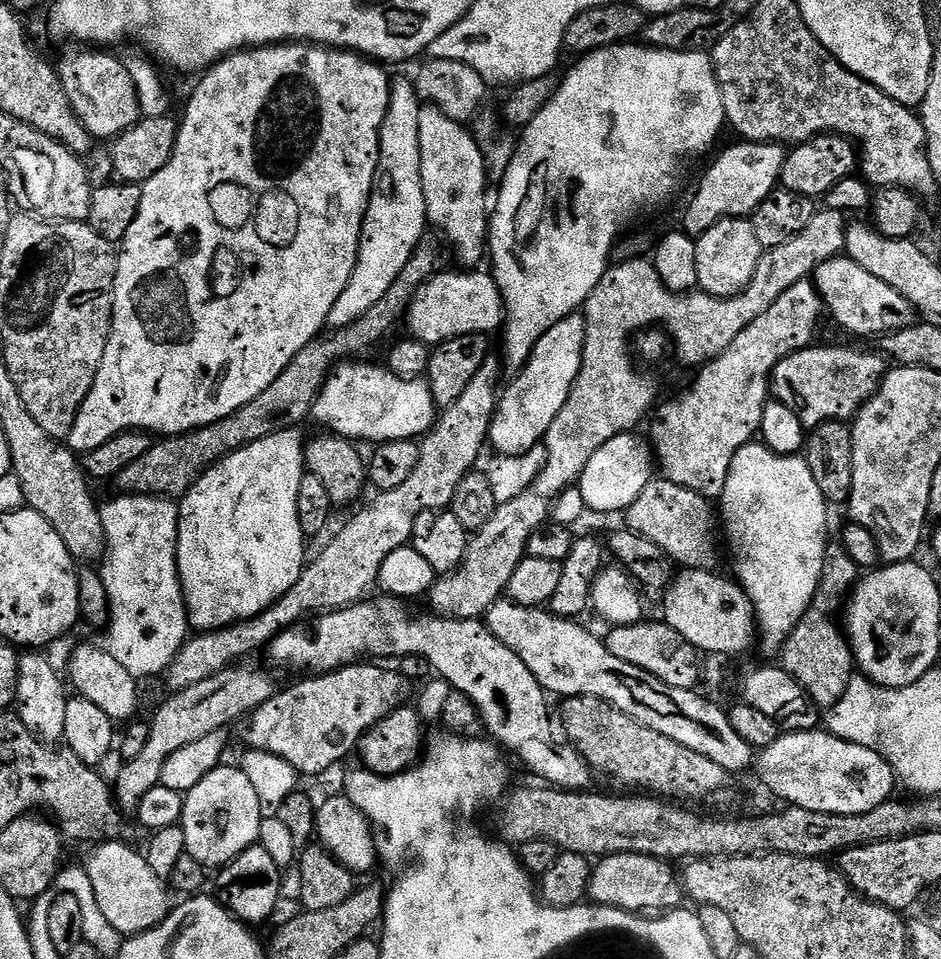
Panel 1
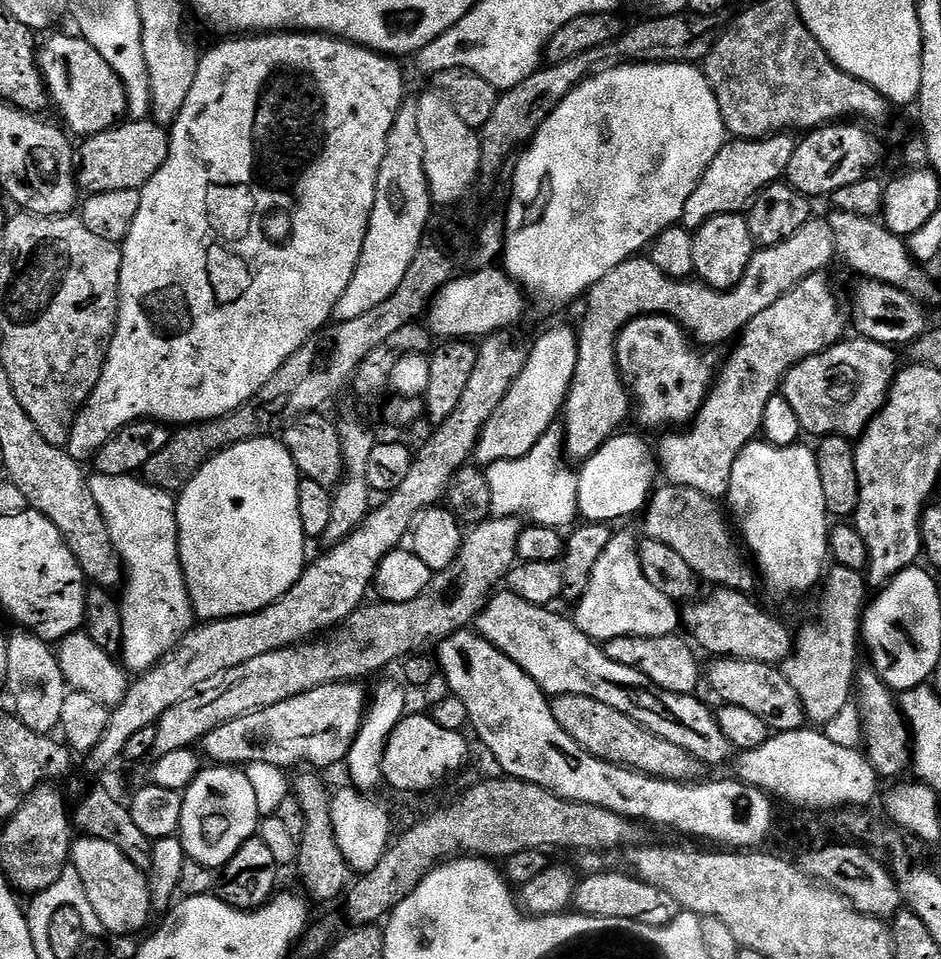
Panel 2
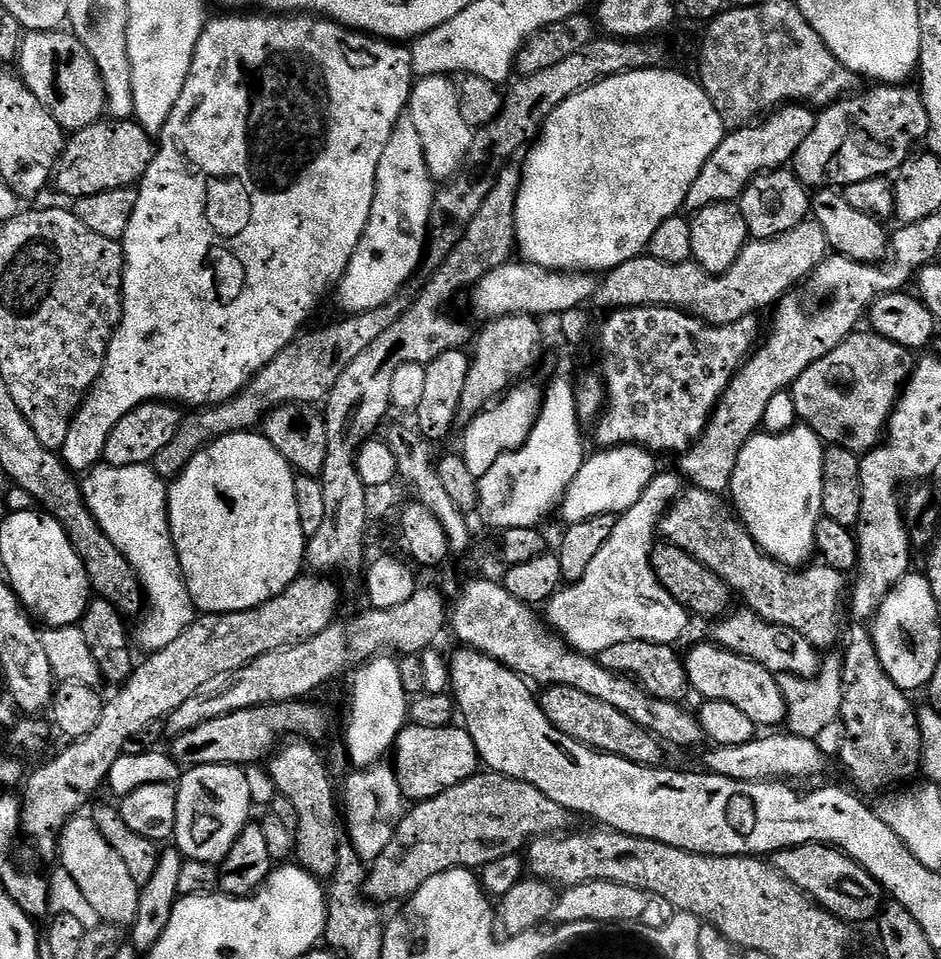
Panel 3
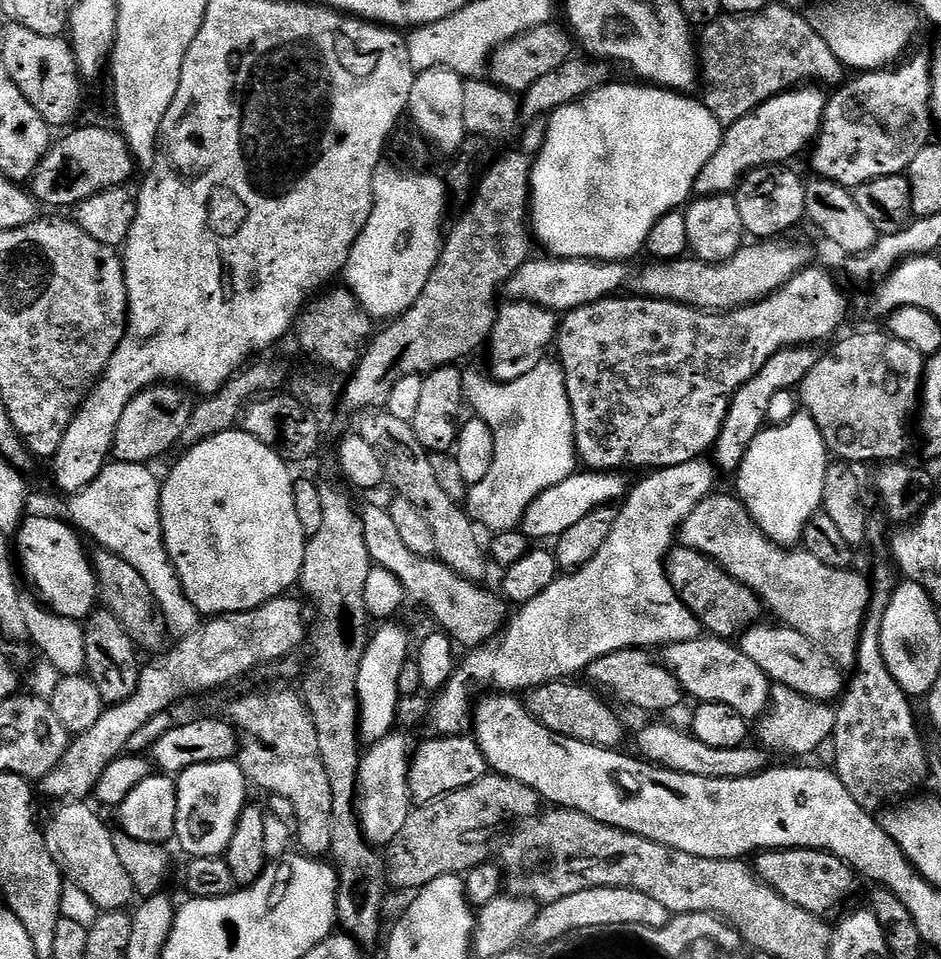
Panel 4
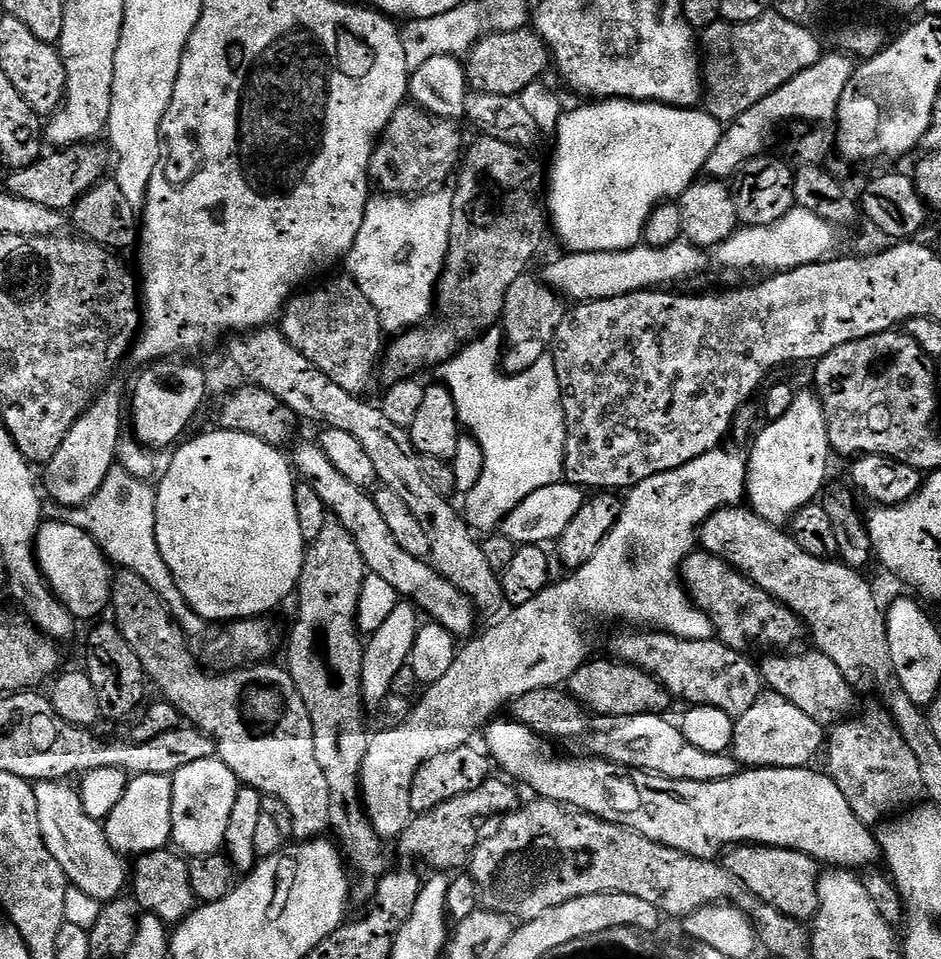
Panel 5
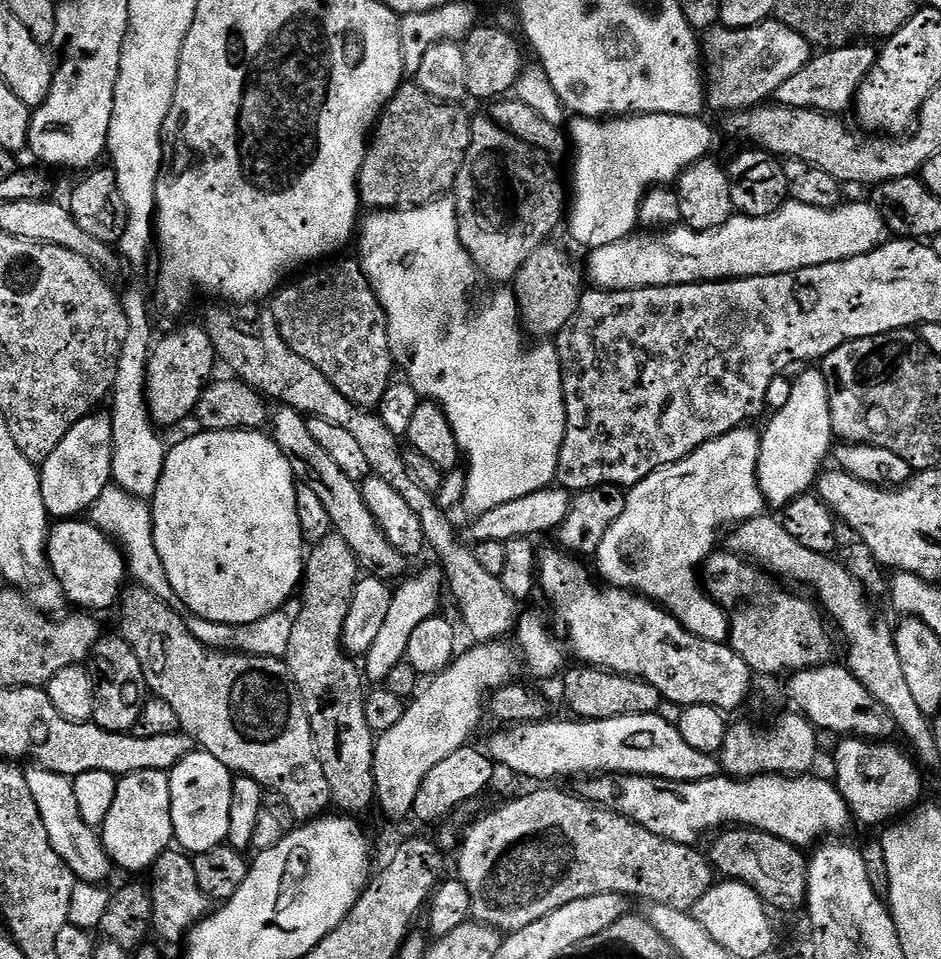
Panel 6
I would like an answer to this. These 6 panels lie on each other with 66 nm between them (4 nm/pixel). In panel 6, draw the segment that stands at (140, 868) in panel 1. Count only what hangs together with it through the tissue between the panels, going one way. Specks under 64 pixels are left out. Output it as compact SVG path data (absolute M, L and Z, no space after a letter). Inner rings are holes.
M32 766L29 769L24 772L26 786L30 786L34 806L38 806L38 814L42 814L42 822L46 826L51 848L74 873L77 881L85 884L105 883L104 880L111 872L114 872L114 865L104 848L103 839L99 833L90 827L79 813L73 781L67 776L45 768Z

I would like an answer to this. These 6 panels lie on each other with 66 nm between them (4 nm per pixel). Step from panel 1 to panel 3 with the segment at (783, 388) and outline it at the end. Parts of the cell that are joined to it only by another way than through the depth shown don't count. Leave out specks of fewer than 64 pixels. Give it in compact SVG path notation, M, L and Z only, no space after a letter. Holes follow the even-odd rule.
M857 330L838 346L826 358L814 362L790 389L794 398L794 410L799 423L809 428L825 445L833 448L845 448L857 454L869 452L883 441L888 427L888 419L896 409L896 401L900 399L905 384L912 376L914 356L909 349L898 346L898 342L890 342L890 338L882 338L871 330Z

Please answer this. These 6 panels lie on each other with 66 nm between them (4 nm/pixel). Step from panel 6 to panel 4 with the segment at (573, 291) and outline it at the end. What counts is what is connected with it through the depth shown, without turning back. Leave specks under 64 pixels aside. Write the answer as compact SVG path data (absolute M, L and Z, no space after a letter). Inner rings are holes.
M512 300L507 303L499 305L494 330L486 345L489 368L487 371L492 379L500 384L514 382L530 374L530 370L534 370L534 366L538 366L540 361L545 359L547 352L544 351L553 347L558 331L557 313L550 309L525 300Z

